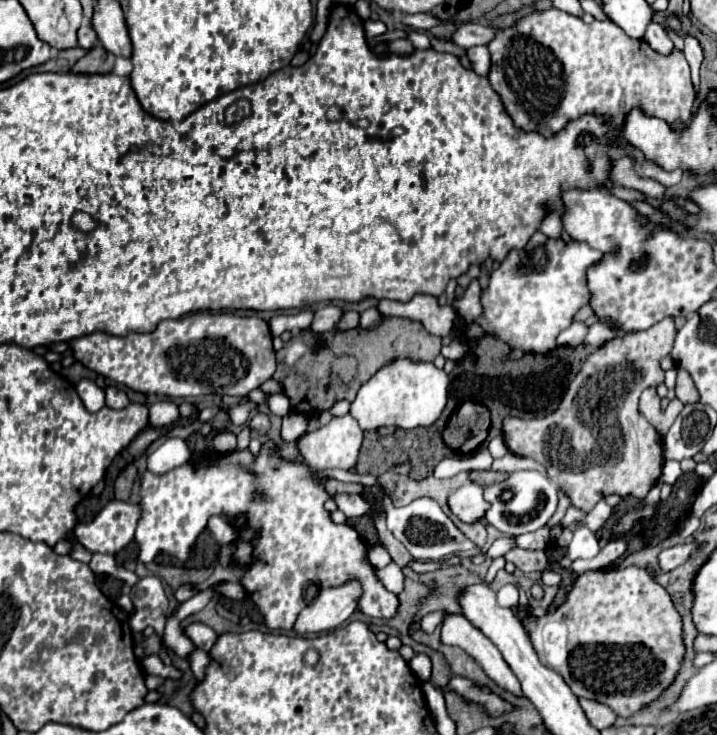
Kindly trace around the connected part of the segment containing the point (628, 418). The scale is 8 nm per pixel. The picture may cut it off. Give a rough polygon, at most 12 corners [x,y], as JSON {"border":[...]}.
{"border":[[675,323],[607,341],[553,415],[507,417],[583,513],[645,499],[661,435],[639,413]]}

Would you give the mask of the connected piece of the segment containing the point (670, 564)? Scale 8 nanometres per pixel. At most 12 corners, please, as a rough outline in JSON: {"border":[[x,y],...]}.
{"border":[[695,541],[663,549],[659,553],[661,571],[683,565],[699,547]]}

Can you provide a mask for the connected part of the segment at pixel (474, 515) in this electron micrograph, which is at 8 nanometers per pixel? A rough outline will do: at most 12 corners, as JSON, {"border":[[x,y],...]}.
{"border":[[467,483],[449,495],[463,523],[477,523],[489,511],[483,487]]}

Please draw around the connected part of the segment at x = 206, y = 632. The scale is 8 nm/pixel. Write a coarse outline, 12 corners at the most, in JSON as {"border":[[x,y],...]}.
{"border":[[191,623],[185,635],[203,651],[211,651],[217,633]]}

